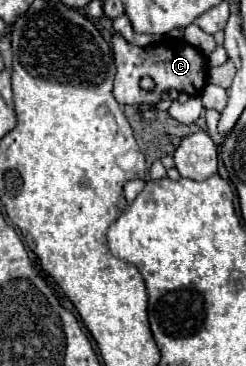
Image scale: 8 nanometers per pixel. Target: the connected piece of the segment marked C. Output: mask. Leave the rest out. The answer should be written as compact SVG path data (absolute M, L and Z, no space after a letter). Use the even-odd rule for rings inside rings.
M113 34L113 60L117 66L113 96L123 106L141 106L141 104L155 104L161 100L163 92L177 90L187 96L201 96L207 84L207 58L185 40L163 40L151 46L135 46L129 44L121 34ZM141 76L151 76L155 80L153 92L143 92L139 88Z

